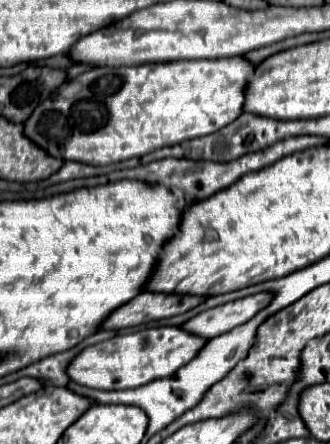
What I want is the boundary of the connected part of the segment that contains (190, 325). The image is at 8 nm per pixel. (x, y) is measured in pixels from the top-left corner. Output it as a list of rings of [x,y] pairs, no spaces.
[[[262,292],[262,294],[246,296],[240,300],[204,310],[198,316],[184,322],[182,330],[190,330],[190,334],[202,334],[206,340],[216,338],[218,334],[224,334],[224,332],[248,322],[258,310],[268,306],[270,298],[272,296],[268,292]]]

